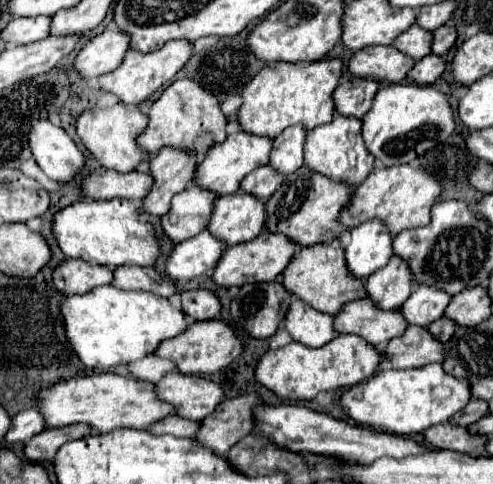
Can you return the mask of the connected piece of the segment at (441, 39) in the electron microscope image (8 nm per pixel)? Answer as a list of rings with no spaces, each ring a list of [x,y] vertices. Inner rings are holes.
[[[443,25],[439,29],[435,29],[435,41],[433,41],[433,53],[435,55],[447,55],[449,49],[455,45],[457,41],[457,29]]]

